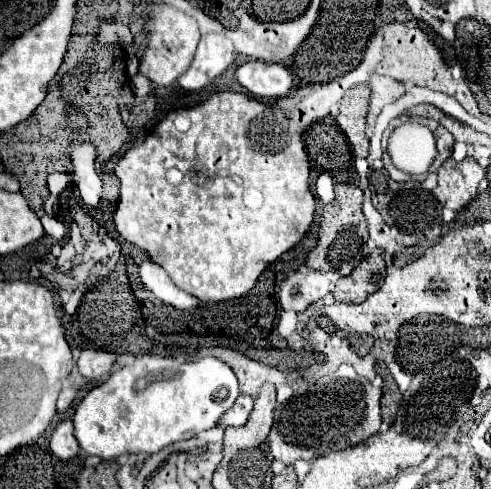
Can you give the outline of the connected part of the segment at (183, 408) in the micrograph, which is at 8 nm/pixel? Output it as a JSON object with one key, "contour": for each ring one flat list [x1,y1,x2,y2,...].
{"contour":[[141,355,141,357,135,359,133,365,125,365,125,367,121,367,119,371,111,373,105,383,97,385,95,389,91,389,91,391,83,397,83,401,79,403,79,407,77,407,77,411,75,411,75,417,73,417,73,421,75,421,75,437,77,437,79,445,81,445,89,455,97,455,97,457,101,457,101,459,117,459,117,457,121,457,121,455,125,455,125,453,149,453,149,455,151,455,151,453,161,451,161,449,167,447,167,445,173,445,173,443,177,443,177,441,195,437,195,435,183,435,183,421,197,421,197,423,193,423,193,425,205,427,205,431,207,431,207,423,209,423,209,421,211,421,209,427,215,427,215,425,219,423,219,419,223,417,223,413,233,407,237,395,239,395,239,383,237,383,235,373,229,369,229,365,225,365,225,363,219,361,217,357,203,357,203,359,191,361,191,363,177,363,177,361,171,359,171,357]]}

